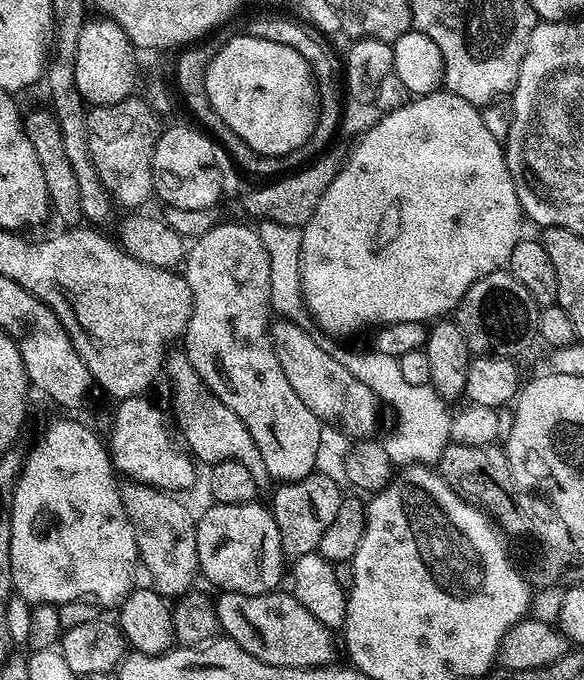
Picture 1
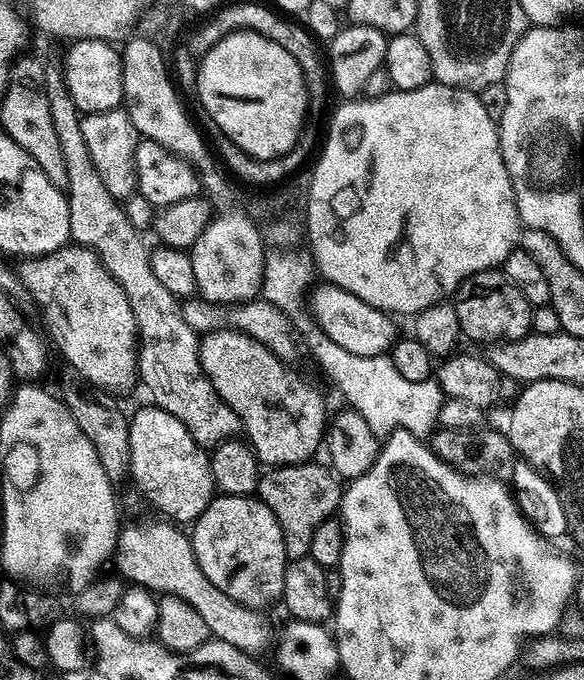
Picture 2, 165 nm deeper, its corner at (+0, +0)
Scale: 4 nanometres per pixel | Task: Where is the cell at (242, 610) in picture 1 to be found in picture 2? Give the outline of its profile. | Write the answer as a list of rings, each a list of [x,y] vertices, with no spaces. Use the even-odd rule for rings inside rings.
[[[164,518],[156,520],[136,520],[133,524],[125,523],[116,539],[114,551],[115,571],[129,585],[147,588],[153,594],[177,596],[182,602],[190,602],[194,610],[206,622],[209,633],[222,642],[230,642],[238,650],[249,654],[260,654],[273,639],[272,628],[263,611],[253,610],[234,602],[206,574],[202,574],[202,566],[198,566],[198,558],[192,549],[192,541],[184,536],[175,523]]]

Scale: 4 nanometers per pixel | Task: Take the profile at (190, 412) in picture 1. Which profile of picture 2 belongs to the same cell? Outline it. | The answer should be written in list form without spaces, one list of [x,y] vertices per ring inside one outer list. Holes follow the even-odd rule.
[[[45,71],[44,85],[48,90],[48,101],[54,118],[54,130],[58,130],[58,142],[62,145],[62,158],[66,158],[66,178],[68,179],[66,195],[70,206],[70,237],[81,248],[88,248],[96,255],[101,266],[113,276],[118,282],[118,286],[122,286],[122,290],[134,310],[138,333],[138,351],[136,354],[138,380],[141,385],[144,383],[152,391],[151,403],[155,407],[174,414],[174,418],[178,418],[178,422],[182,422],[182,426],[186,426],[186,430],[190,430],[194,442],[198,442],[205,450],[211,450],[223,440],[233,439],[241,431],[242,425],[238,414],[234,414],[234,410],[230,410],[230,406],[226,406],[226,402],[222,402],[222,398],[204,372],[200,361],[201,337],[186,322],[181,301],[174,293],[166,290],[162,283],[158,282],[157,275],[154,274],[151,265],[152,253],[149,246],[144,245],[142,238],[144,236],[128,220],[121,201],[110,194],[106,182],[102,182],[102,178],[98,178],[98,170],[94,168],[94,162],[91,161],[85,139],[82,138],[81,113],[77,112],[74,102],[70,98],[63,75],[59,71]]]

